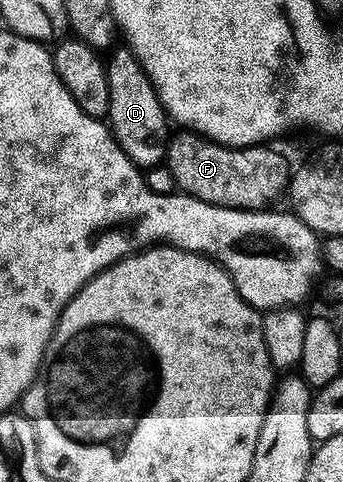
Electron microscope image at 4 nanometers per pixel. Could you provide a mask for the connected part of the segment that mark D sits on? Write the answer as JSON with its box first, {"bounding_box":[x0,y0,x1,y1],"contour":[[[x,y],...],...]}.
{"bounding_box":[106,47,172,171],"contour":[[[118,47],[109,58],[106,74],[112,91],[112,107],[108,124],[114,138],[120,143],[124,155],[143,171],[157,169],[166,160],[166,146],[172,136],[172,125],[166,109],[160,103],[156,87],[148,79],[138,57],[129,48]]]}

